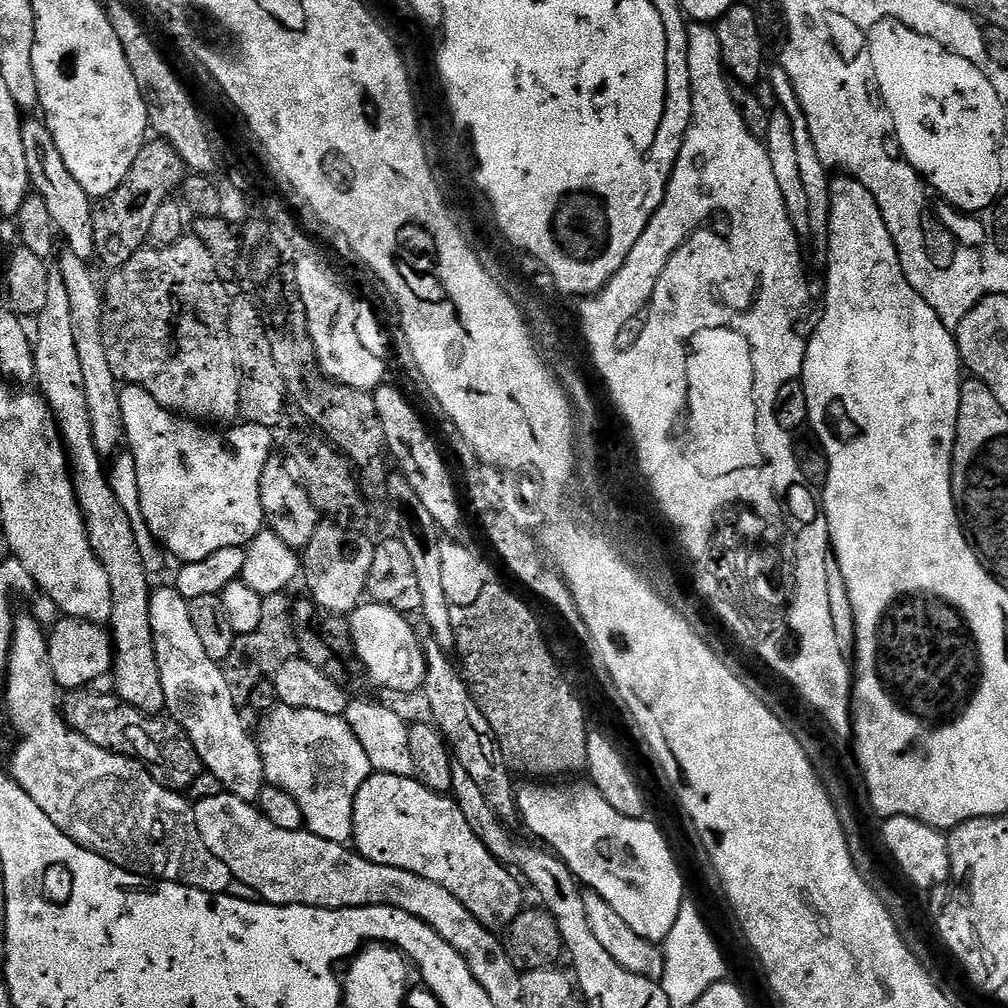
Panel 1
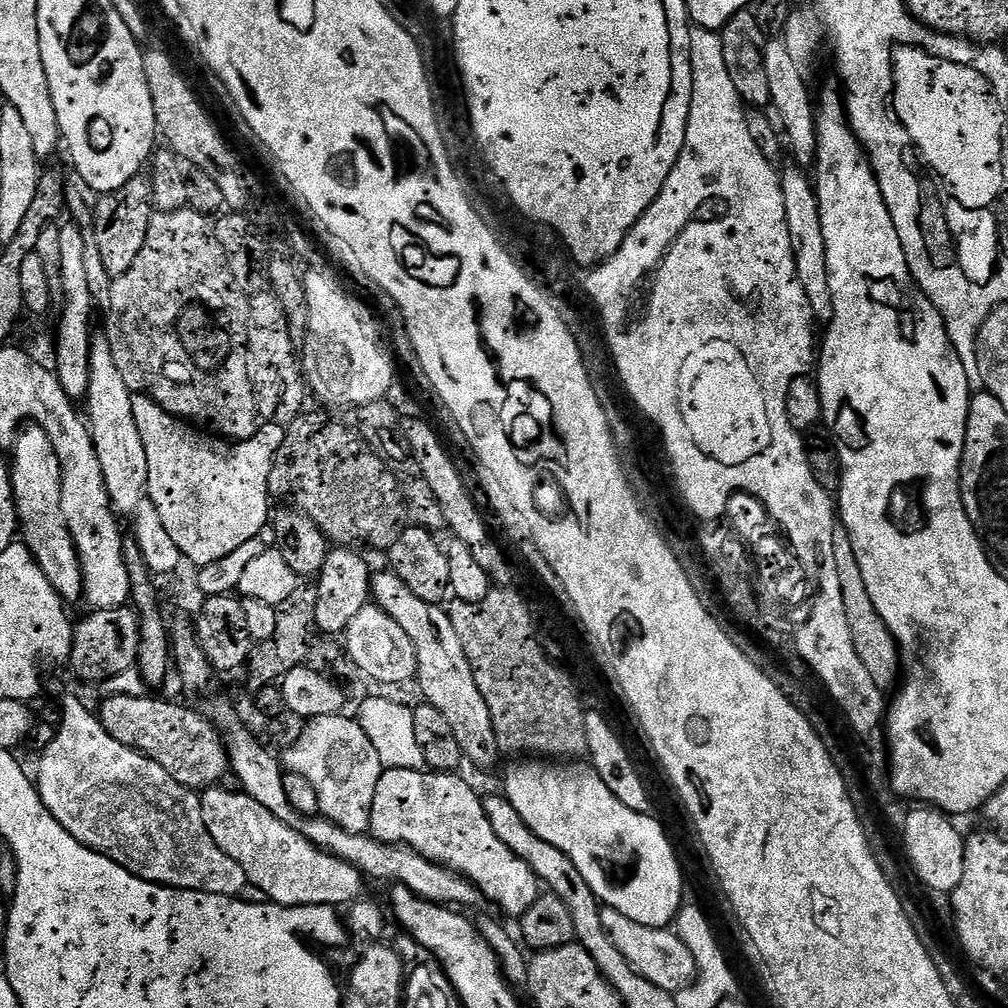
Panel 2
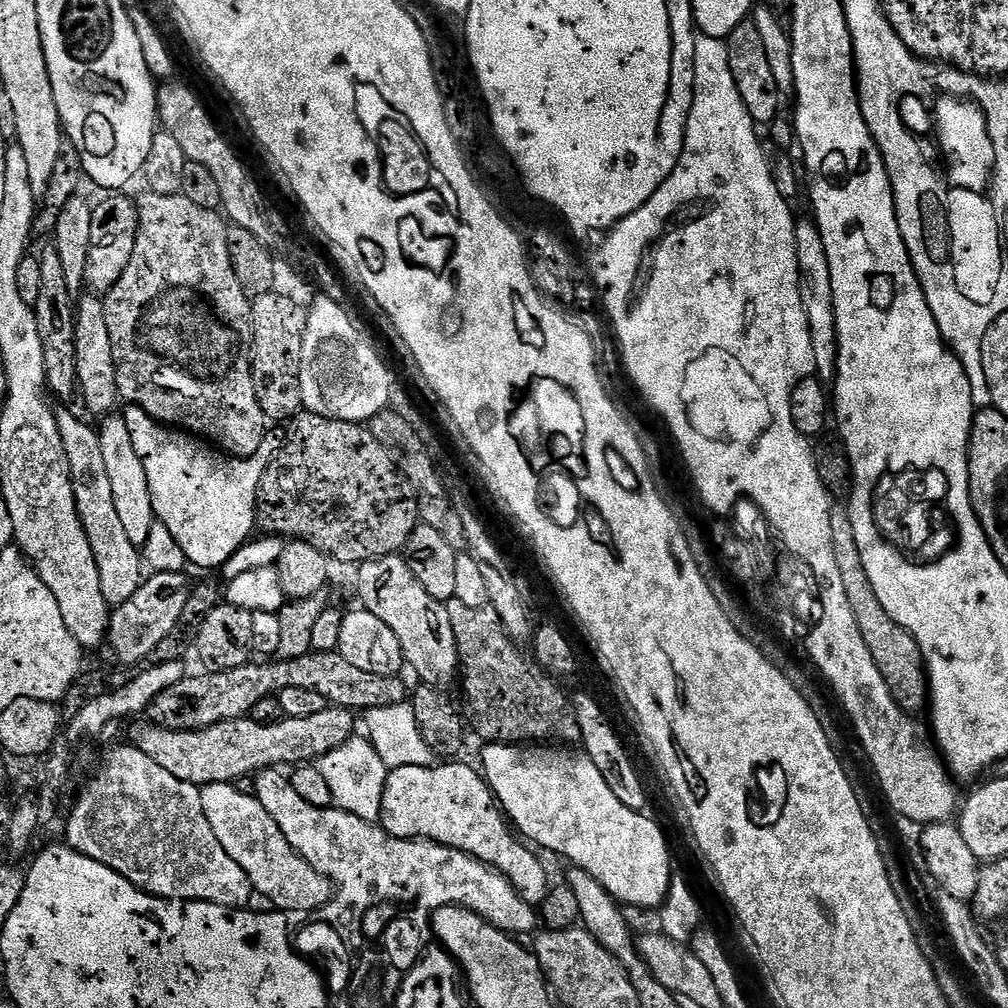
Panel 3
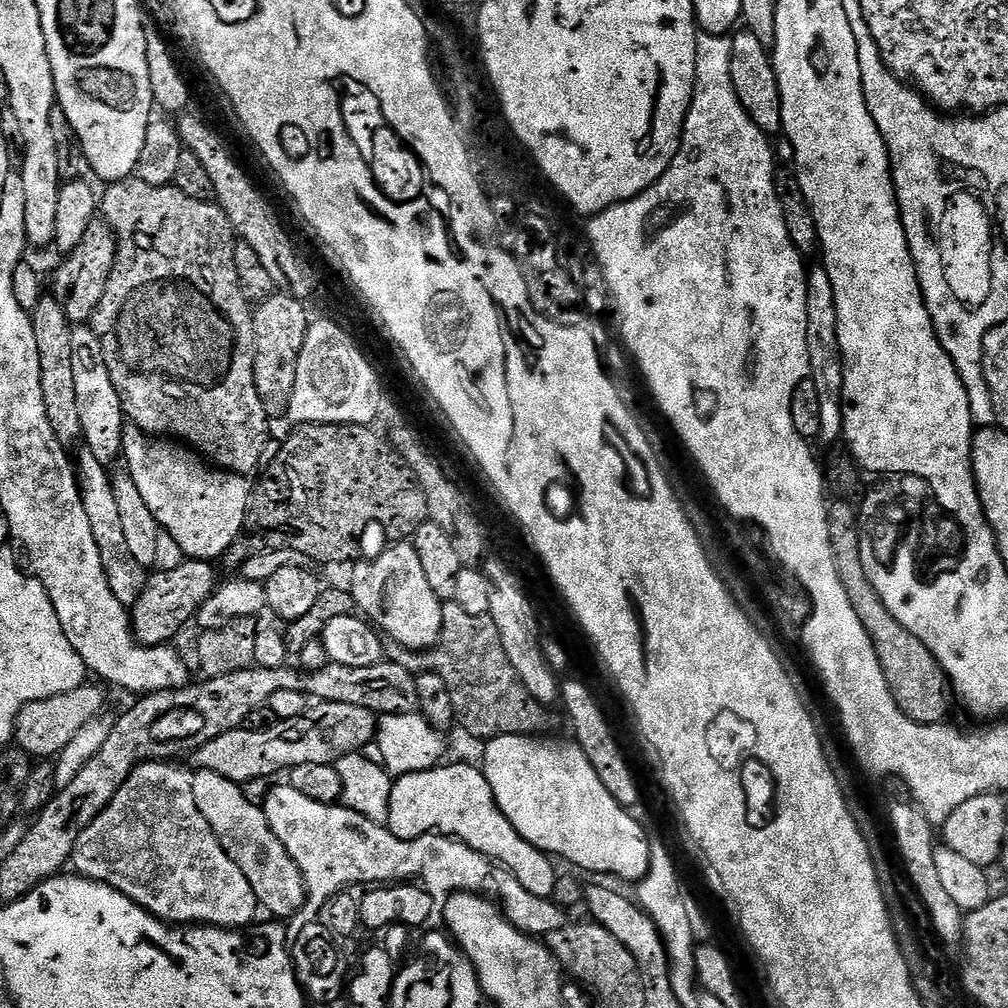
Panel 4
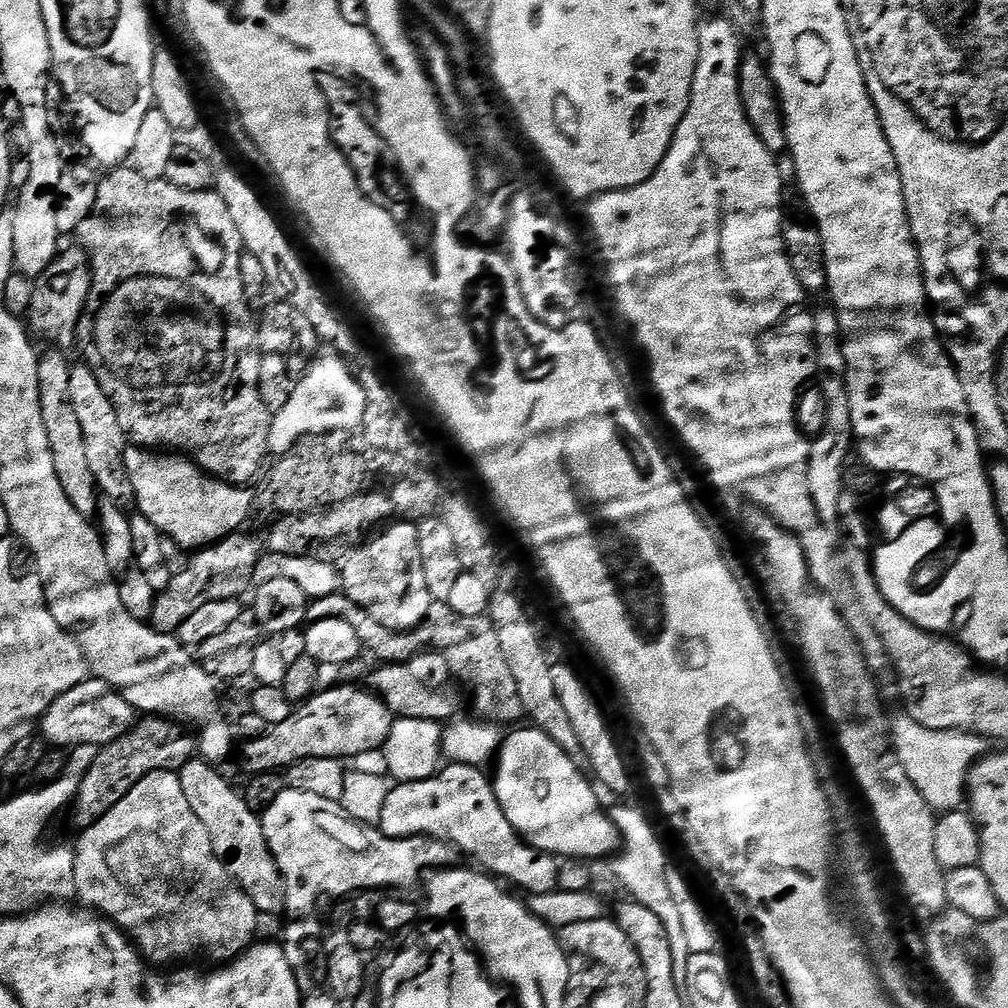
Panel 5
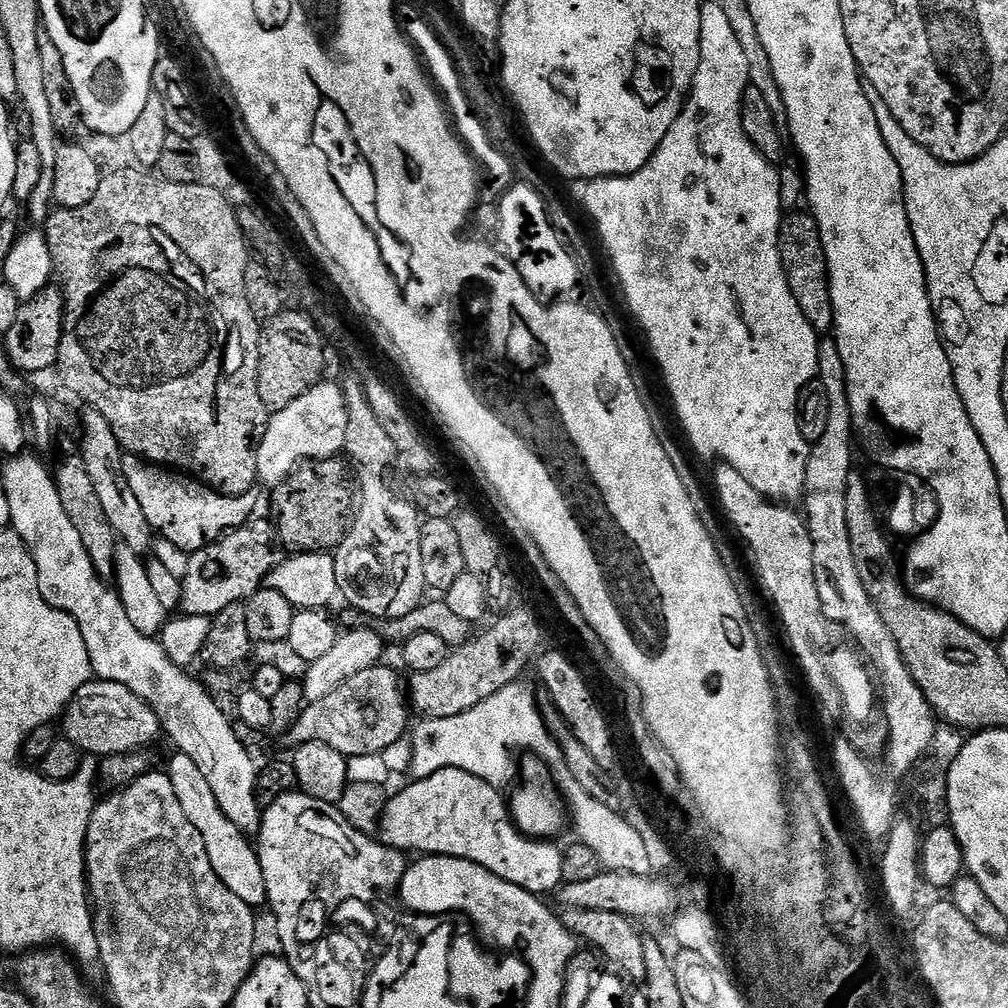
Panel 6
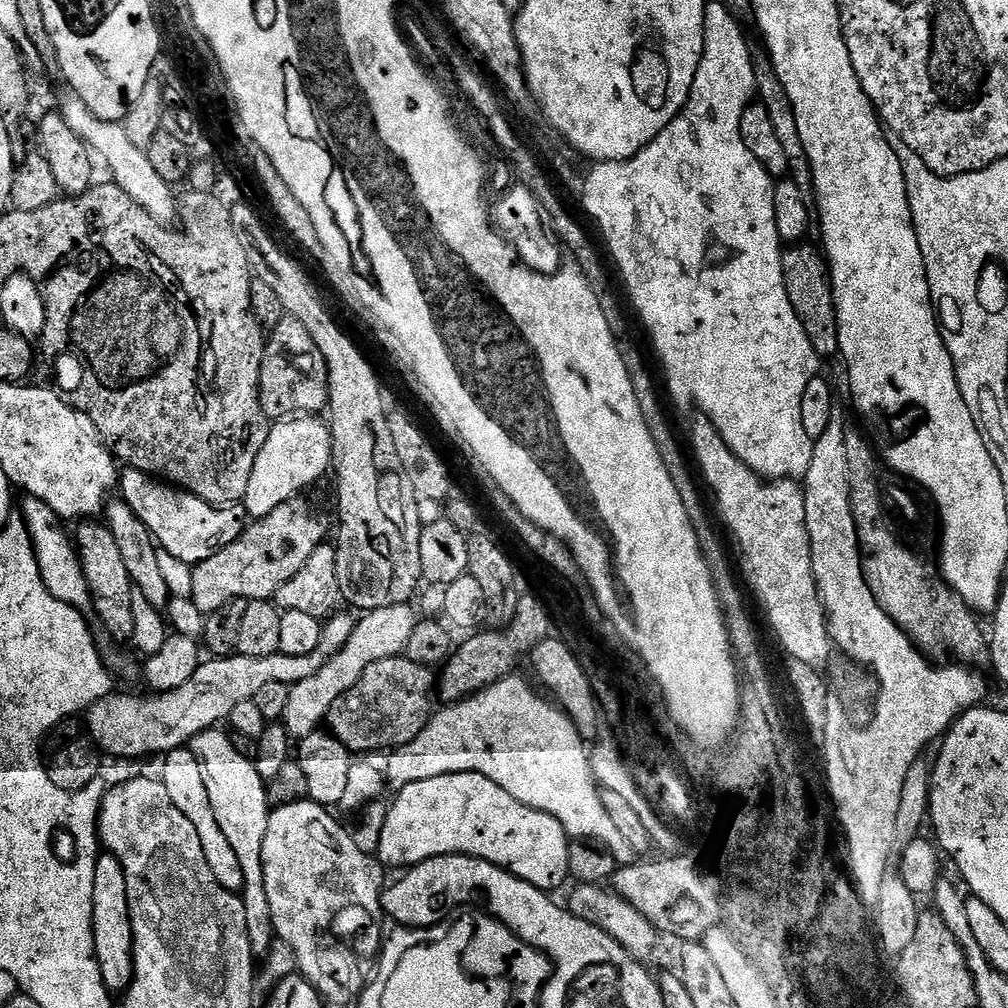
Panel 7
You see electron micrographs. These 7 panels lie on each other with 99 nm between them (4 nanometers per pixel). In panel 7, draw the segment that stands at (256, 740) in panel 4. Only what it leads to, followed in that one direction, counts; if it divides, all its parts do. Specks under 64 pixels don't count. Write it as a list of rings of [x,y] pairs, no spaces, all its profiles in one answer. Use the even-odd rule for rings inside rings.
[[[402,654],[382,658],[382,662],[374,662],[374,666],[365,670],[362,678],[358,678],[358,682],[354,686],[350,686],[350,690],[346,690],[346,694],[342,694],[342,698],[338,698],[338,702],[334,702],[334,706],[330,706],[326,717],[327,731],[336,736],[342,742],[342,746],[346,746],[353,754],[380,752],[383,748],[393,750],[404,747],[414,741],[414,738],[432,719],[434,715],[432,696],[434,700],[437,688],[438,676],[433,669],[418,662],[410,662]]]

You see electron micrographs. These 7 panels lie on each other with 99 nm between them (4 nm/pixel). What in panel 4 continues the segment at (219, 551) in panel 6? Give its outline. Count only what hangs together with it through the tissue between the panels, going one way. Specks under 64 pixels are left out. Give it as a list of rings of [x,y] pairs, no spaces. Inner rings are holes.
[[[188,558],[182,566],[178,566],[178,570],[153,571],[147,577],[144,591],[130,608],[130,623],[132,632],[136,635],[136,643],[145,648],[158,648],[172,642],[172,639],[179,634],[180,628],[186,627],[188,623],[191,625],[196,610],[204,605],[206,598],[211,596],[217,587],[218,579],[216,580],[216,572],[212,568],[215,567],[207,560]]]

